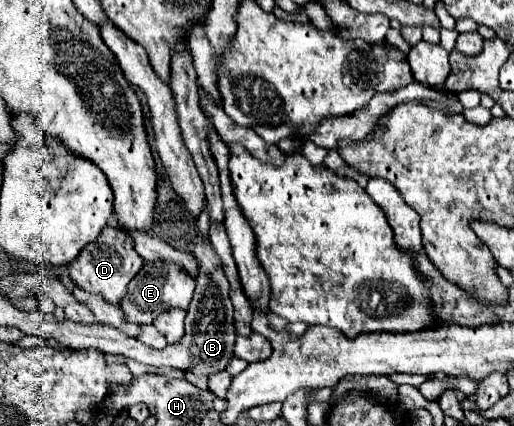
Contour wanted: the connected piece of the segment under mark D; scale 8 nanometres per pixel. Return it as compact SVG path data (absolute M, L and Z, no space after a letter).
M106 226L100 236L90 242L80 256L70 264L70 278L72 282L90 292L90 294L100 294L106 302L110 304L120 304L120 300L124 298L130 280L138 274L138 270L142 268L144 260L134 252L134 246L130 244L130 238L126 234L122 234L116 228Z

